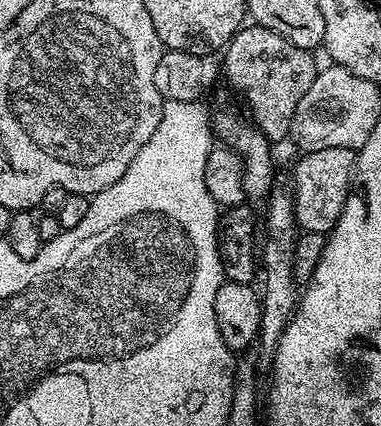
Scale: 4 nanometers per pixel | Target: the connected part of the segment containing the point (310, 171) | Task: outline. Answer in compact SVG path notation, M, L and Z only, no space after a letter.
M323 148L310 150L300 155L293 170L293 207L297 225L310 234L328 235L335 228L343 212L343 204L351 192L355 178L355 154L347 148Z

